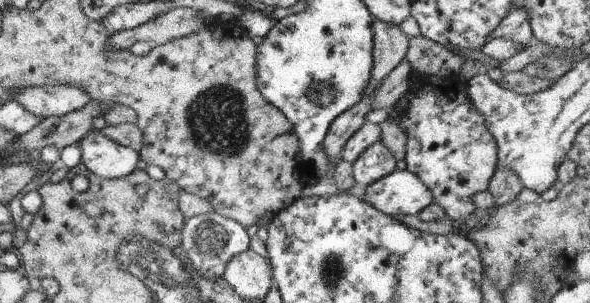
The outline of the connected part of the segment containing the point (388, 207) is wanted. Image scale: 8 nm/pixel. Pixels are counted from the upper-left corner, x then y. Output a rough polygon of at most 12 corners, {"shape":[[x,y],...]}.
{"shape":[[405,168],[375,180],[366,203],[386,216],[414,216],[430,190]]}

